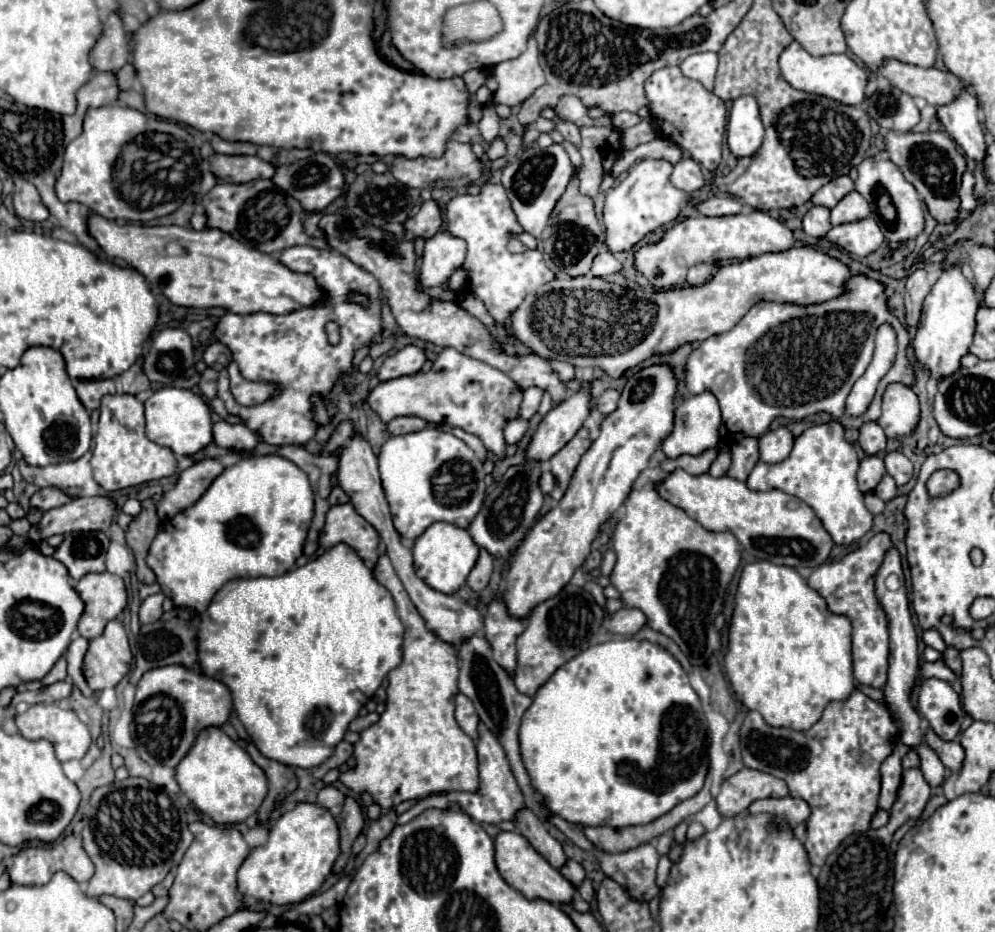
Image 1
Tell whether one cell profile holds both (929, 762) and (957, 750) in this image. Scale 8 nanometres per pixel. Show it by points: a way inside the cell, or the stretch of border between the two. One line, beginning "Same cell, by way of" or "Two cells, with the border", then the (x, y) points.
Two cells, with the border (925, 742), (936, 752), (948, 772)

